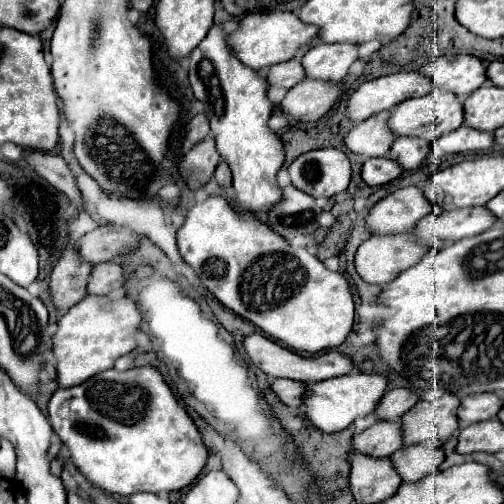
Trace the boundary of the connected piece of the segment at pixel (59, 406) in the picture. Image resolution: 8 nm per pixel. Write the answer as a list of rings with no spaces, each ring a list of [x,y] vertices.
[[[132,368],[126,372],[106,370],[80,386],[56,390],[48,402],[48,420],[62,444],[68,448],[70,462],[80,474],[108,494],[130,496],[138,492],[172,492],[186,488],[206,464],[208,452],[192,418],[178,404],[172,390],[156,368]]]

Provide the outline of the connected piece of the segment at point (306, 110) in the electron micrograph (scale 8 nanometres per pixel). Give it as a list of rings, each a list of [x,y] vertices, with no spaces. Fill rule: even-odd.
[[[302,80],[286,92],[278,108],[298,122],[314,122],[332,108],[340,90],[340,84],[332,86],[318,80]]]

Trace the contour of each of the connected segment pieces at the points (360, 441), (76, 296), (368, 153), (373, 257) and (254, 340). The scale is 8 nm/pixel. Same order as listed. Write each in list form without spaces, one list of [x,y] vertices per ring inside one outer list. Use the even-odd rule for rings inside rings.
[[[376,422],[368,430],[356,434],[352,438],[352,446],[348,454],[366,454],[374,458],[390,458],[400,448],[400,424],[380,424]]]
[[[70,242],[64,256],[56,262],[48,278],[52,304],[58,314],[68,312],[68,308],[72,308],[86,296],[88,272],[92,272],[92,266],[80,264],[80,260],[76,260],[76,248],[74,242]]]
[[[382,112],[378,116],[372,116],[372,118],[356,124],[350,130],[350,134],[344,138],[344,146],[350,152],[354,152],[358,156],[366,156],[366,158],[386,156],[394,142],[394,136],[392,136],[392,132],[388,132],[388,126],[386,126],[388,114],[390,112]]]
[[[408,234],[372,236],[360,244],[354,258],[354,268],[364,282],[384,286],[404,268],[416,264],[420,256],[422,248],[416,248],[416,244],[408,240]]]
[[[254,332],[254,334],[244,338],[244,350],[250,356],[252,364],[258,366],[264,374],[268,374],[272,378],[290,378],[290,380],[300,380],[300,382],[318,382],[318,380],[328,380],[328,378],[334,378],[334,376],[344,376],[344,374],[354,372],[352,362],[346,356],[338,354],[338,352],[328,352],[328,354],[320,354],[316,358],[306,358],[306,356],[300,356],[300,354],[294,354],[288,348],[278,346],[276,342],[268,340],[266,336],[262,336],[258,332]]]

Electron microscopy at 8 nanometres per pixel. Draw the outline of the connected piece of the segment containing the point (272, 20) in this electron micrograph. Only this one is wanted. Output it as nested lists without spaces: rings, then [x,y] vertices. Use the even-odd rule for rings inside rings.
[[[294,12],[248,14],[240,20],[238,30],[226,36],[226,44],[242,64],[246,64],[252,70],[260,70],[266,66],[286,62],[290,58],[302,58],[310,50],[312,36],[316,36],[316,28],[308,28],[308,24],[300,24]]]

